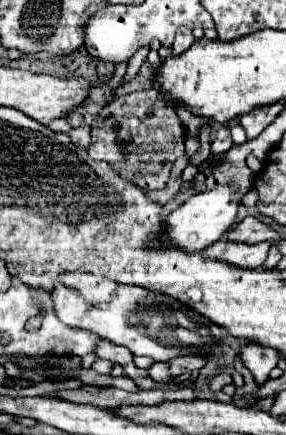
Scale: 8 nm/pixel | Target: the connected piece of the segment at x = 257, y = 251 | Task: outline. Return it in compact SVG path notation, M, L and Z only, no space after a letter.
M218 241L210 247L206 247L206 251L202 251L204 257L208 259L216 259L216 261L224 261L228 265L234 267L242 267L242 269L256 269L264 263L266 255L268 255L270 243L256 243L256 245L246 245L246 243L230 243L230 241Z

